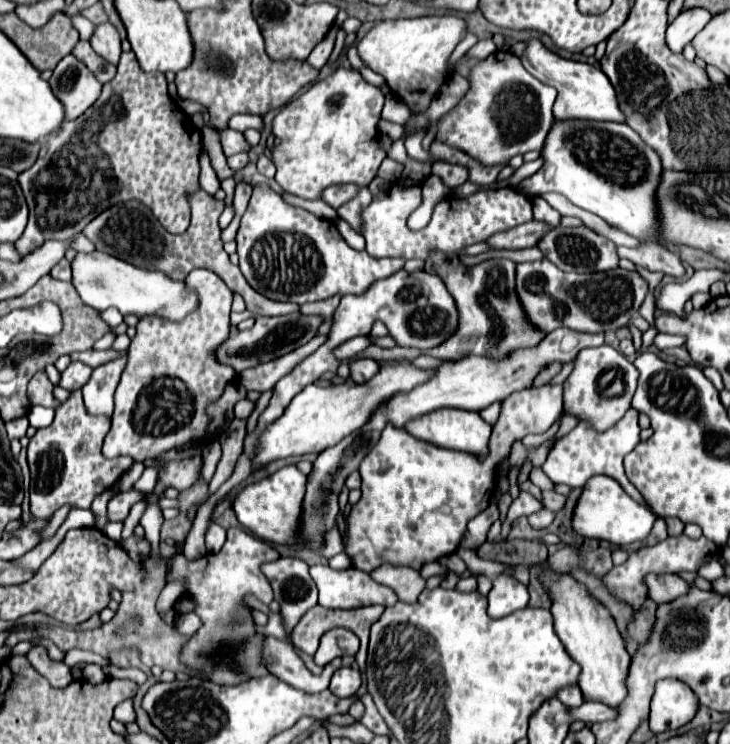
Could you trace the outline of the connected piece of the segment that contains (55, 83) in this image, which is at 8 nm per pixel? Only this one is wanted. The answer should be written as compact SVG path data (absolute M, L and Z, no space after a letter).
M73 55L59 61L49 85L65 109L67 121L83 115L101 93L101 83L91 77L91 71L87 71L87 67L83 67Z

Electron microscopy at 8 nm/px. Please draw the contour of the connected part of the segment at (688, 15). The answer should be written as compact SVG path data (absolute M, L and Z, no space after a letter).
M683 11L669 27L667 27L667 47L673 53L681 53L685 45L699 33L699 29L705 27L707 19L711 19L709 11Z

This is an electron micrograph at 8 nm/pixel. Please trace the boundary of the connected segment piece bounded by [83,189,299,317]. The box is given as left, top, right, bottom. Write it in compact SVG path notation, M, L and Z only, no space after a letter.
M199 189L199 191L195 191L195 195L191 195L189 207L191 207L191 223L189 223L189 227L183 235L169 233L153 217L151 209L147 209L137 199L123 201L123 203L117 203L117 205L105 209L83 229L83 235L93 241L97 251L109 253L109 255L113 255L117 259L123 259L127 263L133 263L137 267L147 267L151 271L161 271L175 281L183 281L195 267L197 269L199 267L209 269L209 271L217 273L231 291L235 291L243 297L247 309L255 317L257 315L269 315L269 317L289 315L289 313L299 311L299 305L295 305L295 303L279 303L279 301L271 301L271 299L255 293L253 287L249 283L245 283L245 277L239 271L239 267L231 265L229 255L223 249L223 241L219 237L221 229L219 229L219 223L217 223L219 215L223 213L223 201L217 201L213 195Z

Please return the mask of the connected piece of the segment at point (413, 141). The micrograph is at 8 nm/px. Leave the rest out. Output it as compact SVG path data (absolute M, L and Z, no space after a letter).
M421 131L421 133L405 139L405 149L407 149L409 157L419 159L419 161L427 161L427 151L423 151L423 147L421 147L421 141L423 141L425 135L427 135L427 131Z

